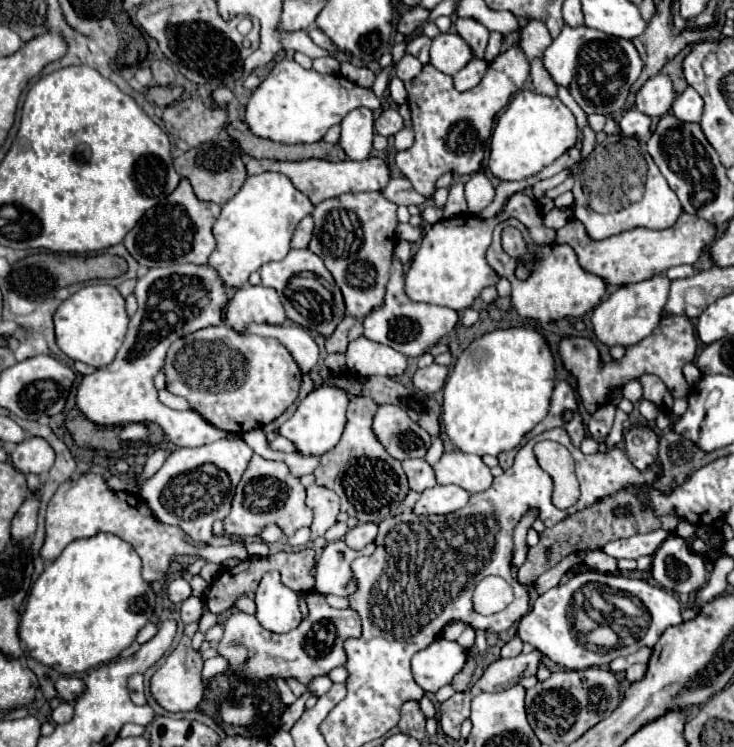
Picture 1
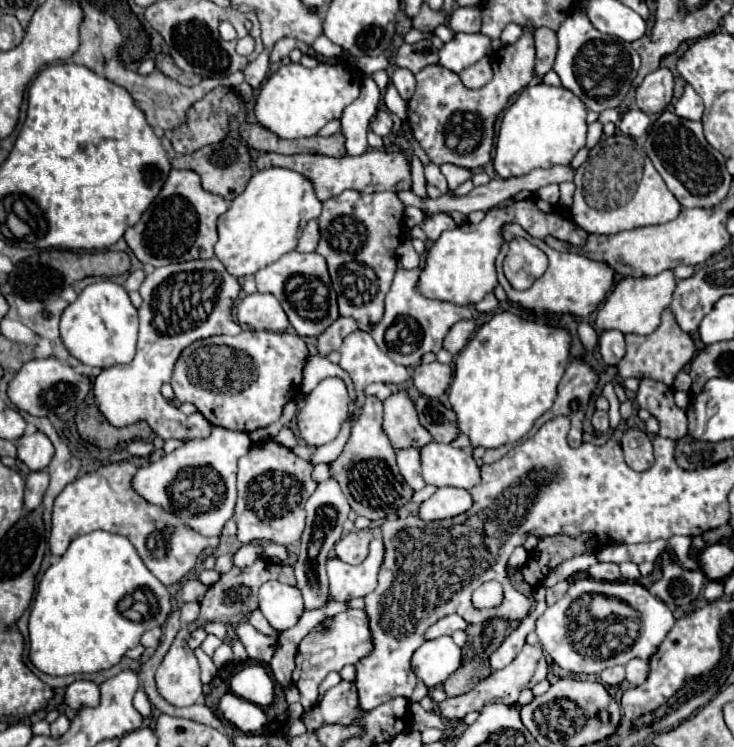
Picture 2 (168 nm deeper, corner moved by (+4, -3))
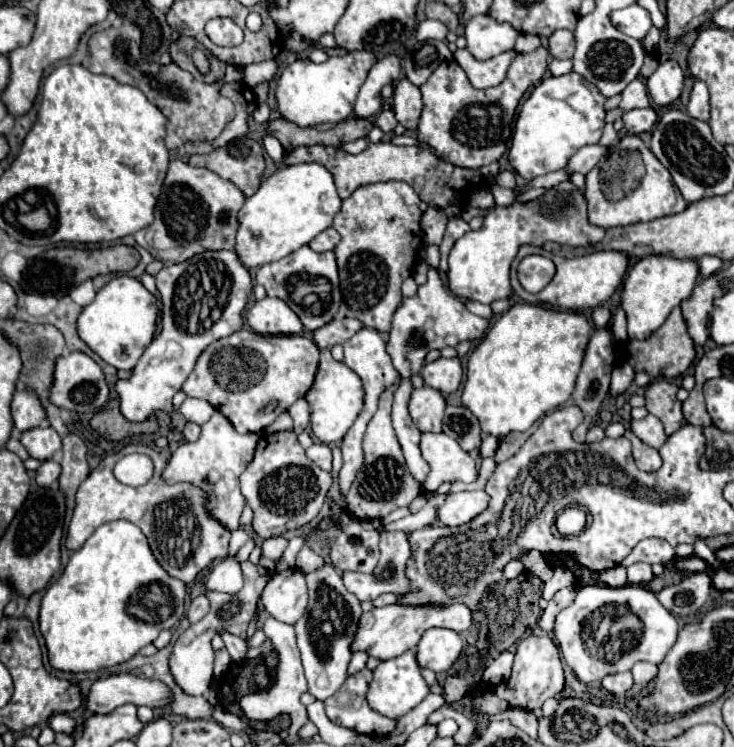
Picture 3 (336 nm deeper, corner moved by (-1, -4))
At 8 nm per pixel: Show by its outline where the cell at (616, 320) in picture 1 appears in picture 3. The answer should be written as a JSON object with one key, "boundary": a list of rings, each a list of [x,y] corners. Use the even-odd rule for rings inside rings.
{"boundary":[[[650,255],[648,259],[636,261],[636,265],[628,273],[628,279],[622,291],[622,307],[628,317],[628,335],[634,339],[650,337],[660,327],[660,323],[664,323],[670,311],[692,293],[698,281],[698,275],[700,275],[700,269],[696,259]]]}

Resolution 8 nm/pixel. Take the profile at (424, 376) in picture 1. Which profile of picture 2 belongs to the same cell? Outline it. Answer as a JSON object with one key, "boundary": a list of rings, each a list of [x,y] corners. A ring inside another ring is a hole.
{"boundary":[[[439,362],[419,364],[413,372],[413,384],[421,394],[429,398],[439,398],[451,384],[451,368]]]}

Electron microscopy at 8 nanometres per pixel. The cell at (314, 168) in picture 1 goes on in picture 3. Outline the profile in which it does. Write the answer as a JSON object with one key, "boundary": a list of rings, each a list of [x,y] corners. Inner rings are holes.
{"boundary":[[[384,141],[368,143],[368,147],[358,155],[350,155],[350,153],[336,149],[336,147],[330,147],[330,145],[312,145],[312,147],[298,147],[292,153],[288,153],[288,157],[286,157],[286,165],[310,163],[310,161],[322,163],[334,175],[336,189],[338,189],[338,195],[342,199],[350,197],[360,185],[378,183],[378,181],[404,181],[430,207],[446,209],[450,205],[458,205],[460,209],[466,209],[470,193],[474,193],[476,187],[482,189],[488,185],[486,177],[478,169],[462,169],[462,167],[456,169],[454,165],[442,161],[430,149],[396,147],[396,145],[384,143]]]}

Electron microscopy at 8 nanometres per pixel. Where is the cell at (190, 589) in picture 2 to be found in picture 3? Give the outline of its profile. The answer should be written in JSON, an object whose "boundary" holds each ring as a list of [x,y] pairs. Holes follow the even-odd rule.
{"boundary":[[[236,557],[222,559],[214,565],[212,573],[206,579],[208,591],[224,591],[224,593],[236,593],[242,589],[242,571]]]}

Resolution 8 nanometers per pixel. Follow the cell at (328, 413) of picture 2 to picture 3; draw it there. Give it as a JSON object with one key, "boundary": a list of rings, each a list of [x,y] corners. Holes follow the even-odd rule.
{"boundary":[[[320,349],[320,365],[316,371],[316,379],[312,389],[304,397],[310,405],[310,417],[312,417],[312,431],[322,443],[340,443],[340,439],[346,435],[346,431],[356,421],[356,415],[364,407],[364,387],[360,383],[360,377],[346,367],[342,361],[332,359],[330,351]]]}

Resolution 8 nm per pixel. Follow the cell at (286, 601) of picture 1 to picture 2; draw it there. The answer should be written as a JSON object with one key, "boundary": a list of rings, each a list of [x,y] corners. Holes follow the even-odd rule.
{"boundary":[[[265,582],[259,588],[259,610],[277,632],[283,632],[295,626],[303,614],[301,590],[281,582]]]}

